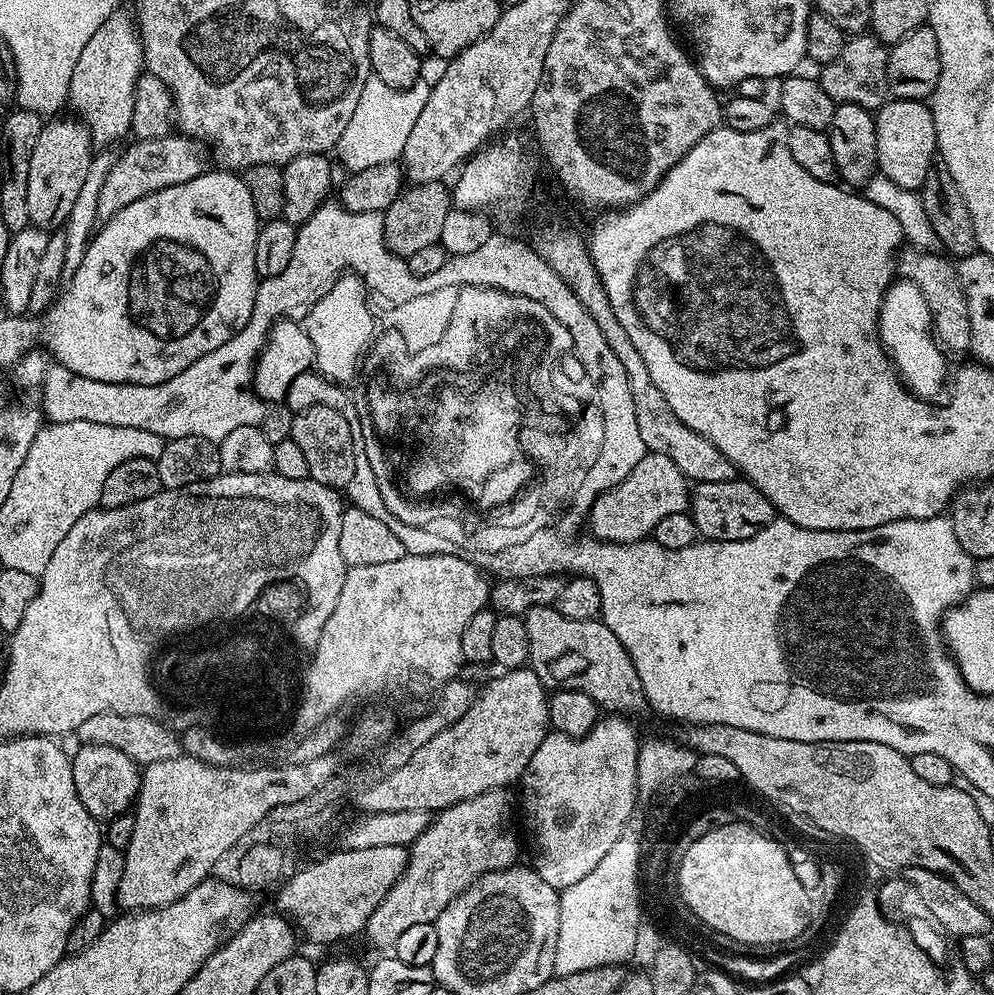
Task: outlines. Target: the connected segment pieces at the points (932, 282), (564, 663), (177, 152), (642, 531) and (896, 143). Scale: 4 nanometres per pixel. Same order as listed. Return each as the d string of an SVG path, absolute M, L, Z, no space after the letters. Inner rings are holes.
M908 246L899 253L896 272L910 282L914 282L914 285L922 290L922 295L926 298L932 315L932 331L939 343L949 353L951 353L950 351L967 353L972 347L970 314L968 313L966 294L962 290L962 282L956 273L956 264L939 251Z
M534 606L523 617L526 638L530 638L528 664L544 683L545 689L582 690L590 694L596 705L608 714L633 714L646 701L638 670L622 642L604 625L603 619L579 620L558 614L555 606Z
M169 134L162 138L133 139L131 143L121 156L117 155L113 159L110 174L106 174L106 182L102 182L102 191L98 194L97 221L109 220L111 216L118 214L118 210L126 210L130 202L138 202L138 198L146 198L158 190L190 182L209 171L208 145L190 136Z
M645 451L642 462L626 474L618 486L596 497L586 517L593 537L610 544L633 544L636 540L651 537L654 526L666 518L666 514L688 512L690 508L690 482L666 458L666 454Z
M892 98L887 104L875 109L874 115L876 118L876 166L879 175L890 178L890 182L895 182L899 188L905 188L911 192L923 188L926 174L938 156L931 107L922 100Z

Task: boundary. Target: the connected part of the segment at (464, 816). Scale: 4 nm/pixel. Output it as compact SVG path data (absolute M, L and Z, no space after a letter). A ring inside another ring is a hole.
M503 788L486 790L486 794L478 794L469 800L460 800L449 808L442 808L429 819L426 830L410 845L407 861L400 877L392 884L392 889L382 898L382 902L374 914L366 922L363 935L376 948L391 949L395 945L398 934L409 926L431 924L465 892L474 881L480 880L488 872L497 872L503 868L511 868L517 863L516 855L520 852L520 840L516 837L516 824L512 821L512 800Z

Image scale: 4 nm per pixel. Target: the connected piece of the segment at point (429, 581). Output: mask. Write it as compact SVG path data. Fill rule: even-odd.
M406 554L398 558L398 562L349 568L346 582L342 582L342 594L338 594L338 606L334 606L334 614L330 614L326 622L328 632L332 632L332 644L328 644L332 652L324 656L324 648L318 648L320 660L312 660L316 668L310 666L312 688L321 692L324 698L332 697L332 692L340 688L340 700L351 705L356 702L356 692L368 692L368 688L372 688L372 684L380 684L392 668L396 668L396 672L400 672L400 668L420 668L420 672L428 672L428 676L436 676L436 680L445 683L457 679L464 664L462 630L466 630L466 622L470 622L474 614L489 604L490 580L484 569L456 555Z

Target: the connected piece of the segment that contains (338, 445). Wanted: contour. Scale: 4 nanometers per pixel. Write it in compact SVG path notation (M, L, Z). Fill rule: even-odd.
M321 404L301 408L292 417L290 438L302 449L311 479L322 482L322 486L330 486L337 490L347 489L350 478L354 478L354 458L358 454L354 424L349 417Z

